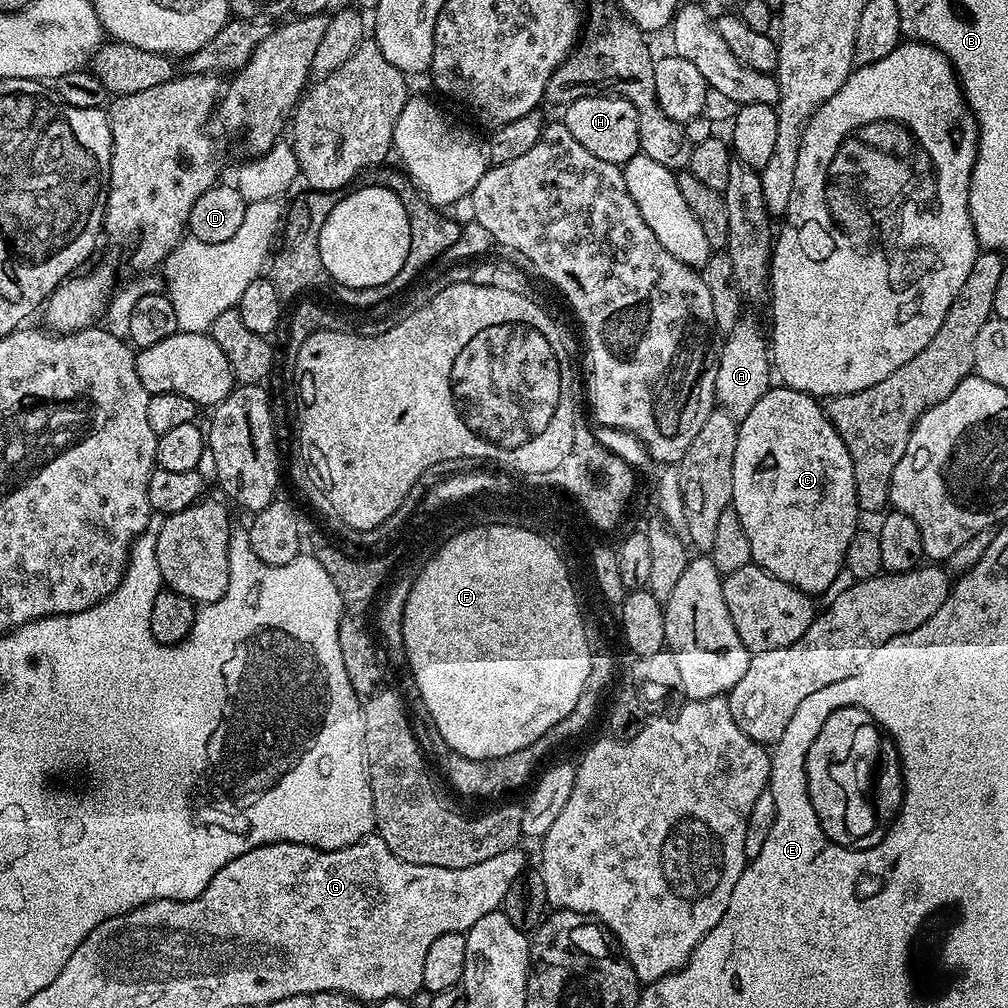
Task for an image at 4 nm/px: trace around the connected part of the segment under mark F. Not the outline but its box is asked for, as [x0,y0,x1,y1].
[399,528,590,760]

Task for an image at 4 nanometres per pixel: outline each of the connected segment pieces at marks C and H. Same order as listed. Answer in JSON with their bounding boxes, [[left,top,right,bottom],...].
[[731,386,862,594],[562,96,641,164]]

